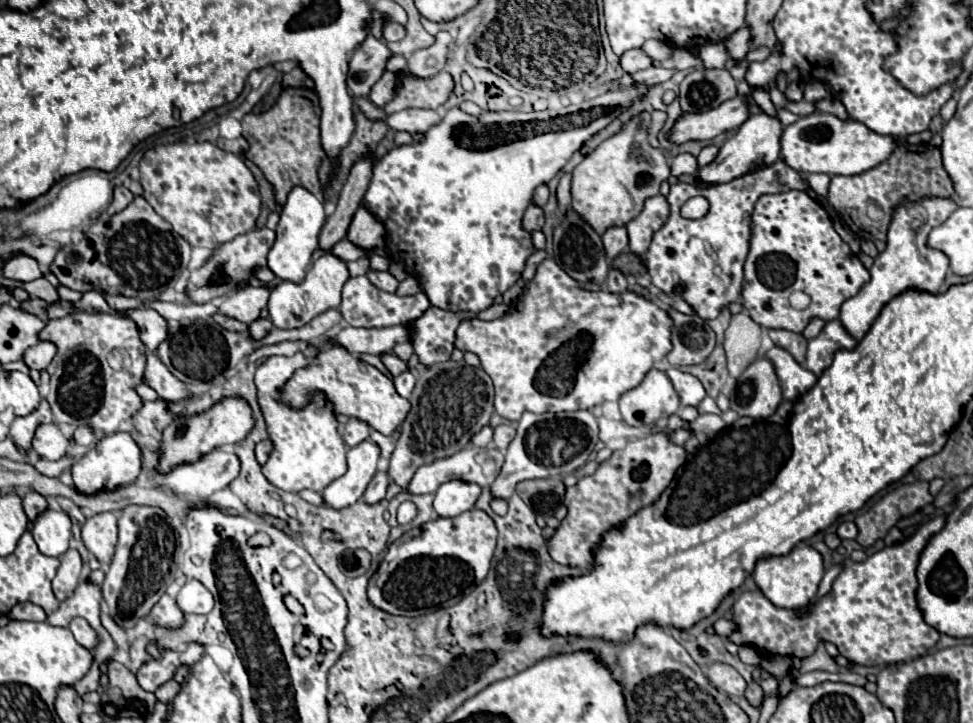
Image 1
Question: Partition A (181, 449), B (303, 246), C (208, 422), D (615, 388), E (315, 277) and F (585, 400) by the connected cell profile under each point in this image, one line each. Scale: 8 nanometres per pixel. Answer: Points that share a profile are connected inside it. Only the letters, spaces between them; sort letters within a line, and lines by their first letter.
A C
B
D F
E

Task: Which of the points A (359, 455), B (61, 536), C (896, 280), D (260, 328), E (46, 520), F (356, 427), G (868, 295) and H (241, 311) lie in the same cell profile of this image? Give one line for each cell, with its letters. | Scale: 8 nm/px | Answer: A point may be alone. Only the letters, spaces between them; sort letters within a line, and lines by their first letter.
A
B E
C G
D
F
H

